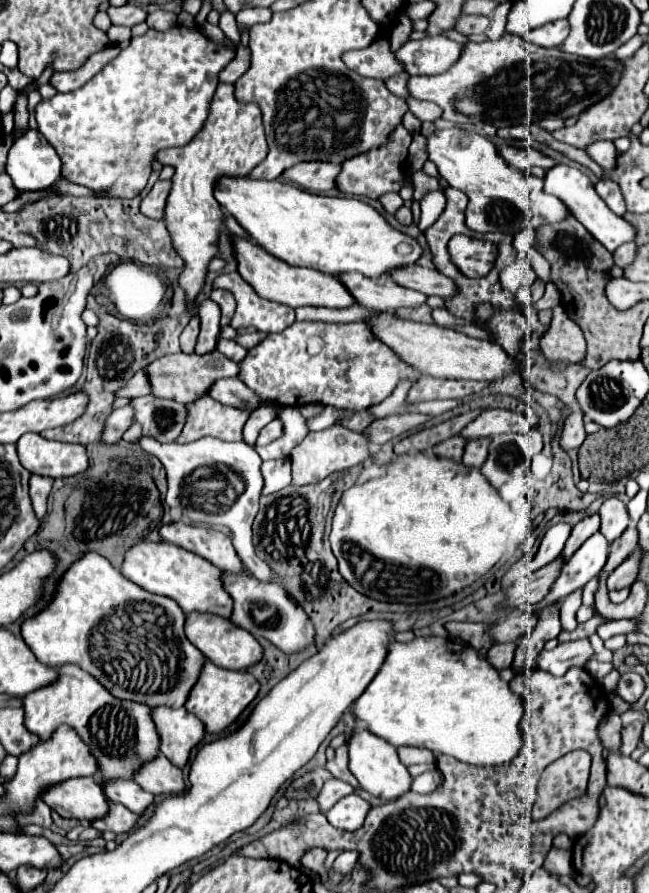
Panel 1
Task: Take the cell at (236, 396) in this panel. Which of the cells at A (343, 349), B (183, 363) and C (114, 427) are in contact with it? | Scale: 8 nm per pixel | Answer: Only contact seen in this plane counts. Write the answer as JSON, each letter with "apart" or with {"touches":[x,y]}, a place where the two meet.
{"A":{"touches":[257,394]},"B":{"touches":[219,380]},"C":"apart"}

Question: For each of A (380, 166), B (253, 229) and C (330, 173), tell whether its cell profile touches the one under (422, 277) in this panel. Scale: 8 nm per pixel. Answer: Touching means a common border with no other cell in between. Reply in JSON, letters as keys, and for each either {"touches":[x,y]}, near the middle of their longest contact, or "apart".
{"A":"apart","B":{"touches":[401,266]},"C":"apart"}

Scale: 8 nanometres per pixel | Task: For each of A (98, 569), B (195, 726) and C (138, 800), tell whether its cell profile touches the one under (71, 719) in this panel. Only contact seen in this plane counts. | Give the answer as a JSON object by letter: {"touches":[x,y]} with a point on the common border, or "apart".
{"A":{"touches":[102,684]},"B":{"touches":[155,729]},"C":{"touches":[115,778]}}

